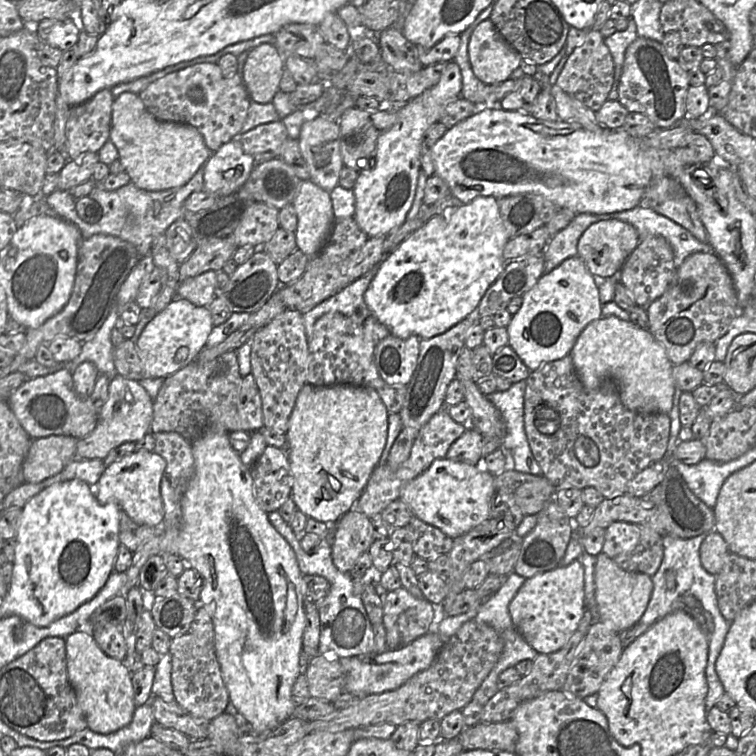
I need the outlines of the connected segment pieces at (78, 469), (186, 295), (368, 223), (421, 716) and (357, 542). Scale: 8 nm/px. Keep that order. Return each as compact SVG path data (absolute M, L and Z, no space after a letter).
M75 458L60 473L45 479L40 484L42 484L42 488L46 488L55 483L79 479L90 486L96 486L105 468L101 459Z
M209 270L194 277L188 277L178 285L177 296L196 306L206 306L217 295L217 272Z
M455 60L449 61L442 71L439 82L426 89L422 94L396 107L397 119L387 131L382 133L378 139L375 149L375 156L369 167L359 171L353 192L355 195L355 215L354 218L369 238L377 236L387 236L392 230L400 227L405 221L412 206L416 193L416 187L420 172L421 144L427 129L436 122L445 107L461 96L462 74Z
M475 618L470 619L446 640L430 667L395 690L367 695L320 720L310 721L308 733L334 733L381 723L398 726L406 722L420 724L428 719L441 721L449 713L461 711L473 700L476 690L497 664L503 647L503 640L494 628Z
M348 511L335 523L331 545L334 565L341 572L349 573L374 540L370 518L360 511Z

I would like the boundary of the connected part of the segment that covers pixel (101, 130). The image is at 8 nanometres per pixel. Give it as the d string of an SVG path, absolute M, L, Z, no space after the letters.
M101 89L86 102L71 106L66 122L66 157L75 160L87 152L98 153L109 140L114 97L110 89Z

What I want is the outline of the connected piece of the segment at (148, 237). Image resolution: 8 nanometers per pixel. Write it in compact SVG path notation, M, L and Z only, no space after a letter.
M200 167L193 177L180 187L162 191L147 191L138 188L132 182L115 191L107 191L100 184L94 187L88 197L97 201L103 214L98 223L84 222L77 214L76 200L68 191L56 190L45 197L46 203L63 220L78 228L83 239L95 234L105 234L119 237L133 244L140 257L147 255L154 240L164 234L167 228L178 218L184 216L184 202L193 192L203 190L204 167Z

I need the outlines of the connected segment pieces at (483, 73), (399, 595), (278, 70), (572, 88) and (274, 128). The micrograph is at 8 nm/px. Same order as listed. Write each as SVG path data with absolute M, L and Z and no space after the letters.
M489 18L482 21L474 29L469 40L469 60L474 74L483 83L498 84L509 79L511 73L520 66L522 59L521 55L498 33Z
M404 587L383 596L383 624L386 646L399 649L432 631L439 609L426 599L419 599Z
M263 43L251 48L241 74L251 101L270 103L279 91L283 70L283 54L275 45Z
M589 29L582 43L569 55L556 85L583 105L598 112L608 99L614 82L614 62L600 30Z
M282 120L260 124L238 137L244 152L253 156L256 163L279 157L287 138L288 132Z

